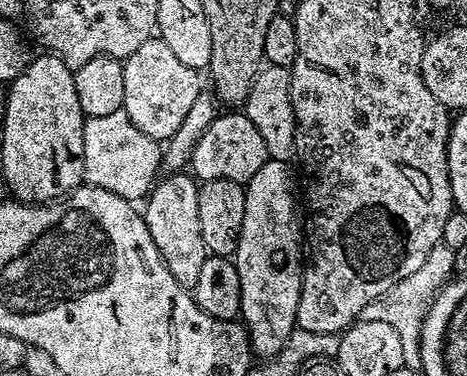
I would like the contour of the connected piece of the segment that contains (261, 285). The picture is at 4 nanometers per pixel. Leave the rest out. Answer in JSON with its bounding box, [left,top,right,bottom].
[233,159,305,359]

